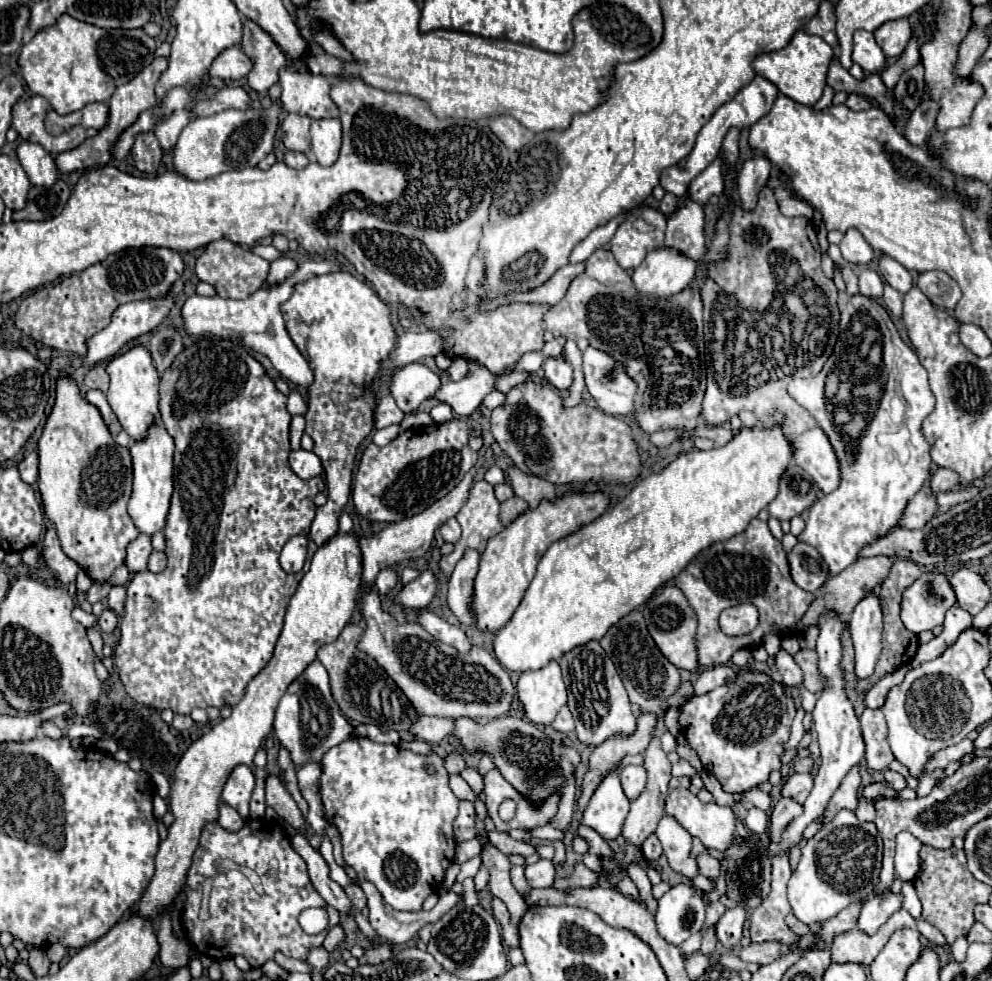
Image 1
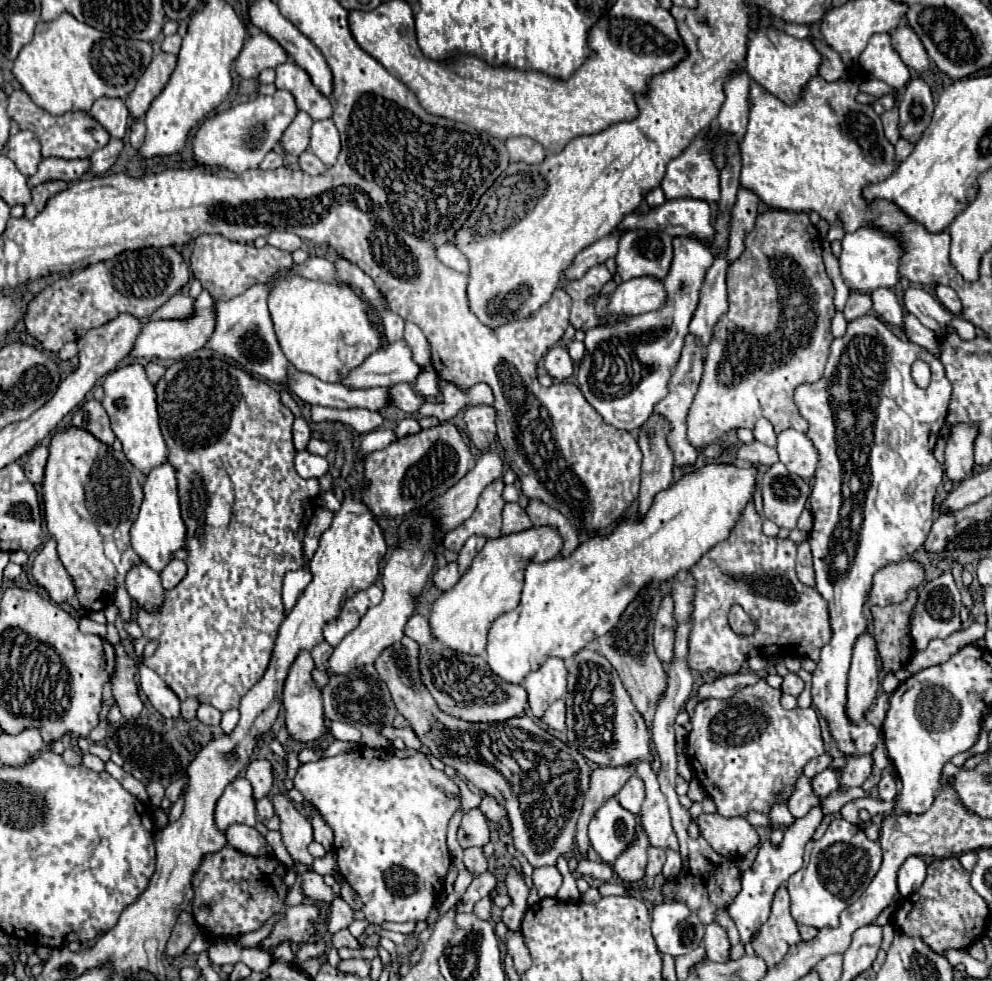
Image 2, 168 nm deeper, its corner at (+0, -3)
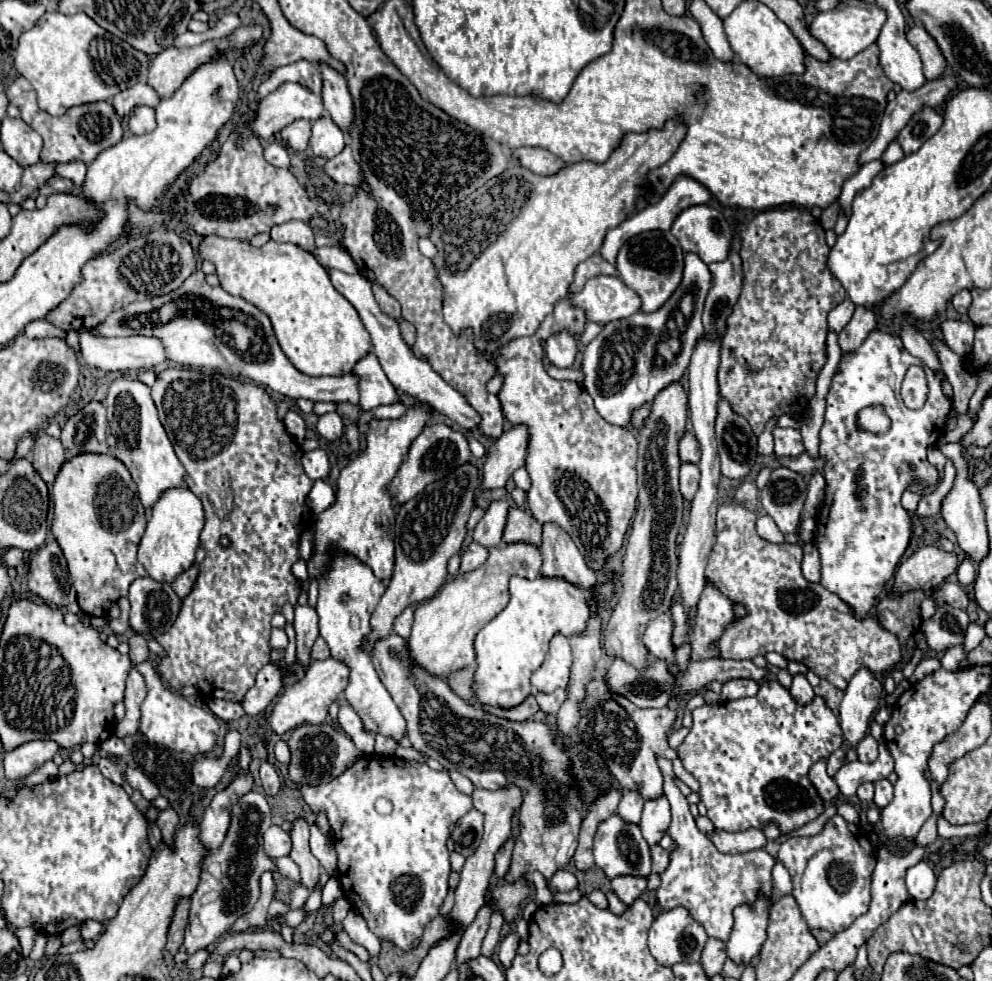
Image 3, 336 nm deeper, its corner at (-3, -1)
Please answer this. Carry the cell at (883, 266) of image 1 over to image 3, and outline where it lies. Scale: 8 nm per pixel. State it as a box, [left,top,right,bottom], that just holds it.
[940,320,976,358]

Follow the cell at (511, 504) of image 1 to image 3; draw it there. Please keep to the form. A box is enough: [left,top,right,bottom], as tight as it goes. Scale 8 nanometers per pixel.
[502,506,542,546]

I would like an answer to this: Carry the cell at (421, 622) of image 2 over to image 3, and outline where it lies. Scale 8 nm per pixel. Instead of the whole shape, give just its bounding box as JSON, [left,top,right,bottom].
[394,608,414,638]

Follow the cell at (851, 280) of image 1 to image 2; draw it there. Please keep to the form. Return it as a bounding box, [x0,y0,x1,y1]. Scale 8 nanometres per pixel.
[843,292,873,320]

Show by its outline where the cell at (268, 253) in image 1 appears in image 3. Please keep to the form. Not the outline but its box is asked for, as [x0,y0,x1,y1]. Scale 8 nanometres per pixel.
[312,246,358,274]

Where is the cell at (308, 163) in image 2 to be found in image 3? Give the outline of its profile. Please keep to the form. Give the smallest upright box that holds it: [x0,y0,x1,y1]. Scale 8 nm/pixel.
[322,146,360,186]

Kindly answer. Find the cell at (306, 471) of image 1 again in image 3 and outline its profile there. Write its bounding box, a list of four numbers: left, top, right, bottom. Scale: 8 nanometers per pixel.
[302,450,330,480]

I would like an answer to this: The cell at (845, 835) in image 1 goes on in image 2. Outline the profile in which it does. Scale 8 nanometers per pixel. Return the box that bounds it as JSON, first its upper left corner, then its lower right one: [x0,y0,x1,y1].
[787,818,881,928]

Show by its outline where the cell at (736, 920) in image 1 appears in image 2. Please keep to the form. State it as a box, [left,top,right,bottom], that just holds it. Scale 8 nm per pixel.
[703,924,731,962]

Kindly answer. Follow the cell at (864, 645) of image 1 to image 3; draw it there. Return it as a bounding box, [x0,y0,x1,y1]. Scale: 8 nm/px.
[840,668,884,746]

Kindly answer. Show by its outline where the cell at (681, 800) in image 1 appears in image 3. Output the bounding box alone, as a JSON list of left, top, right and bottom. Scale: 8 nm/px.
[710,828,768,854]

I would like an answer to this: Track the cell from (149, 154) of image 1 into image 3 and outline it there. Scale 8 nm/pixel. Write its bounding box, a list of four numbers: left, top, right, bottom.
[130,106,156,136]

